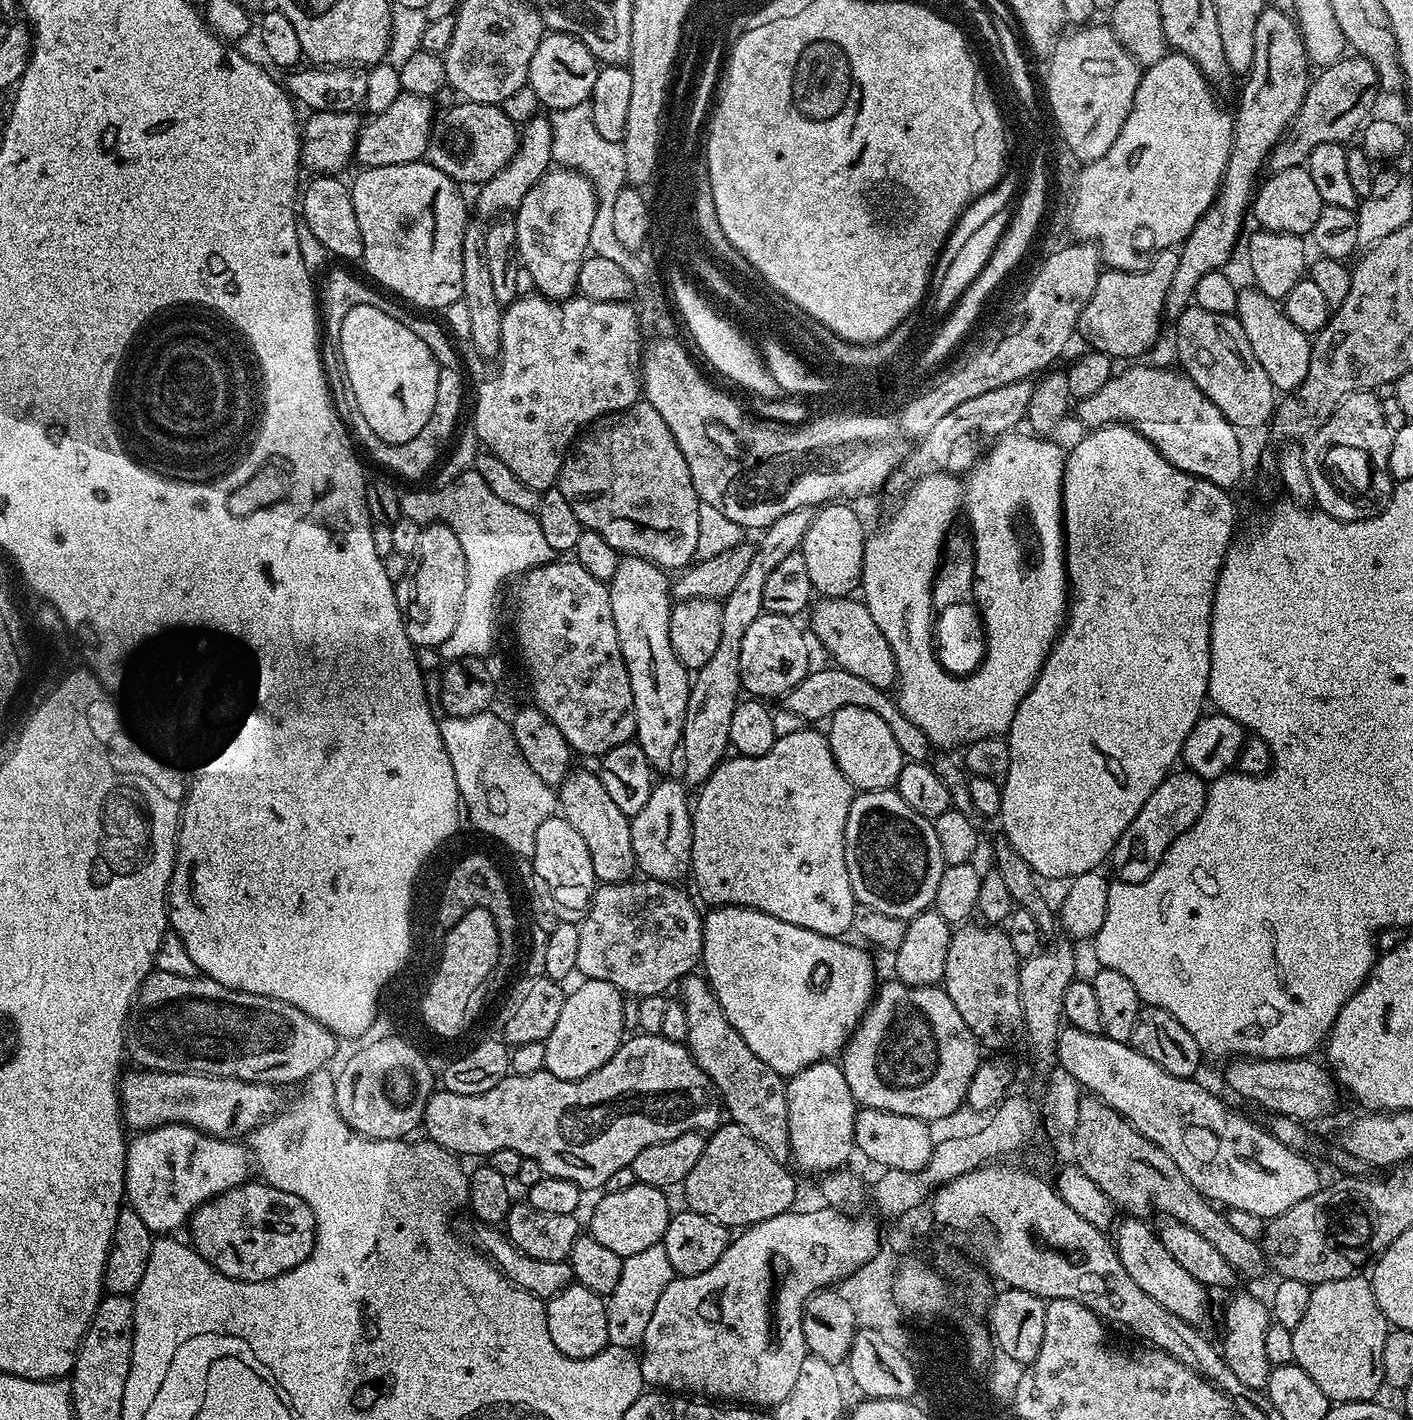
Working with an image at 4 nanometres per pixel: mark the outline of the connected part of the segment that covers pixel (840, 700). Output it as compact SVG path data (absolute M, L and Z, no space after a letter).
M827 667L820 668L817 672L816 669L809 671L808 676L802 678L798 686L794 686L794 690L790 690L782 697L786 711L793 712L800 722L816 722L812 720L824 722L846 706L858 706L862 710L870 710L878 714L878 718L882 718L886 726L890 726L890 734L894 734L898 750L902 750L902 754L909 761L924 762L929 759L930 741L926 738L926 734L922 734L922 730L918 730L918 726L914 726L914 722L910 722L910 718L902 714L899 703L893 697L891 700L885 689L874 686L874 682L866 682L866 678L858 678L858 674L850 674L850 670L845 668Z

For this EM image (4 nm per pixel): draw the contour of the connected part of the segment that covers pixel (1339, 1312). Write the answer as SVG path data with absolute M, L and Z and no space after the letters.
M1357 1274L1315 1285L1310 1306L1292 1332L1294 1362L1314 1378L1329 1401L1342 1404L1372 1400L1384 1384L1382 1349L1390 1325L1374 1298L1371 1279L1362 1277Z

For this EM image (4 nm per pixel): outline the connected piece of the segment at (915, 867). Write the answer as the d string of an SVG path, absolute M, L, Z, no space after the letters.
M894 790L861 791L853 795L850 814L846 818L844 853L850 886L854 890L857 903L864 903L882 914L905 922L919 912L929 911L933 907L938 894L938 882L942 882L946 867L942 849L938 847L938 834L934 834L933 821L910 810L910 806L906 806L906 802L902 802L902 798Z

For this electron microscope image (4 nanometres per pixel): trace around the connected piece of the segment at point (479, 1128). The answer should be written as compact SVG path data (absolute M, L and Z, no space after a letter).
M632 1034L621 1043L618 1051L601 1068L594 1070L589 1076L581 1080L554 1078L554 1074L550 1074L545 1070L529 1076L509 1074L505 1076L502 1082L498 1082L498 1086L493 1086L492 1089L486 1090L486 1094L454 1094L443 1090L433 1091L431 1098L426 1102L422 1128L423 1131L428 1131L425 1132L427 1139L433 1140L438 1146L442 1146L457 1157L483 1156L480 1158L488 1158L496 1151L514 1151L520 1156L532 1160L533 1165L545 1176L553 1176L554 1178L562 1178L566 1182L574 1182L582 1190L588 1190L588 1188L600 1190L603 1189L606 1178L610 1178L617 1170L629 1167L634 1162L634 1158L638 1158L638 1154L642 1150L646 1150L646 1146L654 1146L658 1142L678 1138L678 1134L686 1134L687 1132L702 1132L705 1134L715 1132L722 1123L720 1112L722 1116L720 1093L716 1091L716 1087L712 1085L708 1075L693 1062L692 1056L684 1044L668 1040L662 1035Z

